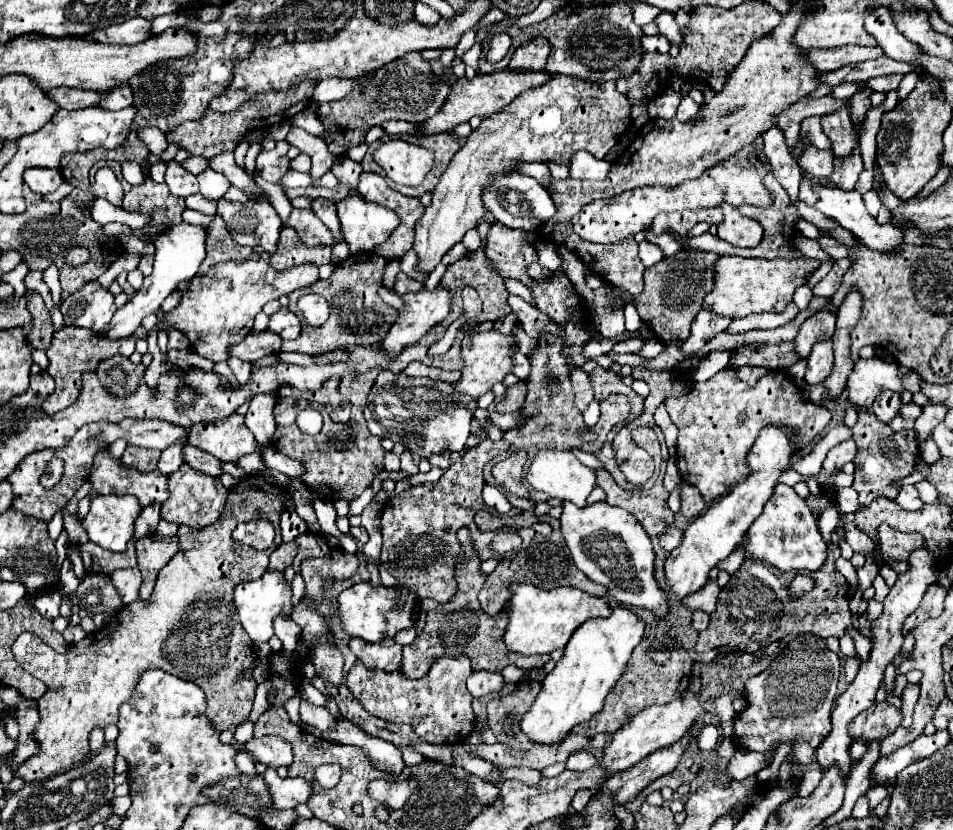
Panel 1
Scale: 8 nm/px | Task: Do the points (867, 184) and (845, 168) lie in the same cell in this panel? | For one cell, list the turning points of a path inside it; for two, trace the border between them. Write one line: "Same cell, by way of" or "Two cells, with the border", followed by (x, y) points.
Two cells, with the border (855, 189), (855, 185), (859, 179), (860, 173), (864, 169), (866, 169)

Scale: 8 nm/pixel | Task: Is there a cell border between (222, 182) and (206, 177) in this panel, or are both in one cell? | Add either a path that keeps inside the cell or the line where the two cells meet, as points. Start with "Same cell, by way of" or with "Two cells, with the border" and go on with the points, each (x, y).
Same cell, by way of (214, 182)

